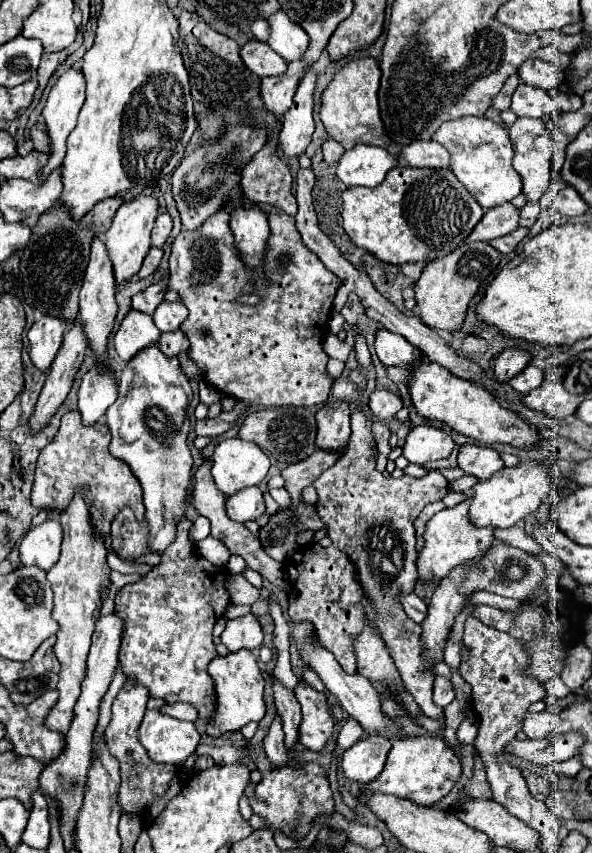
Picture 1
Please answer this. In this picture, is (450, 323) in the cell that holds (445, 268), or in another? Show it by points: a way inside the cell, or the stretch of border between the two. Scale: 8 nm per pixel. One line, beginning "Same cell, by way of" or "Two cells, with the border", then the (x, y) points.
Same cell, by way of (435, 298)

